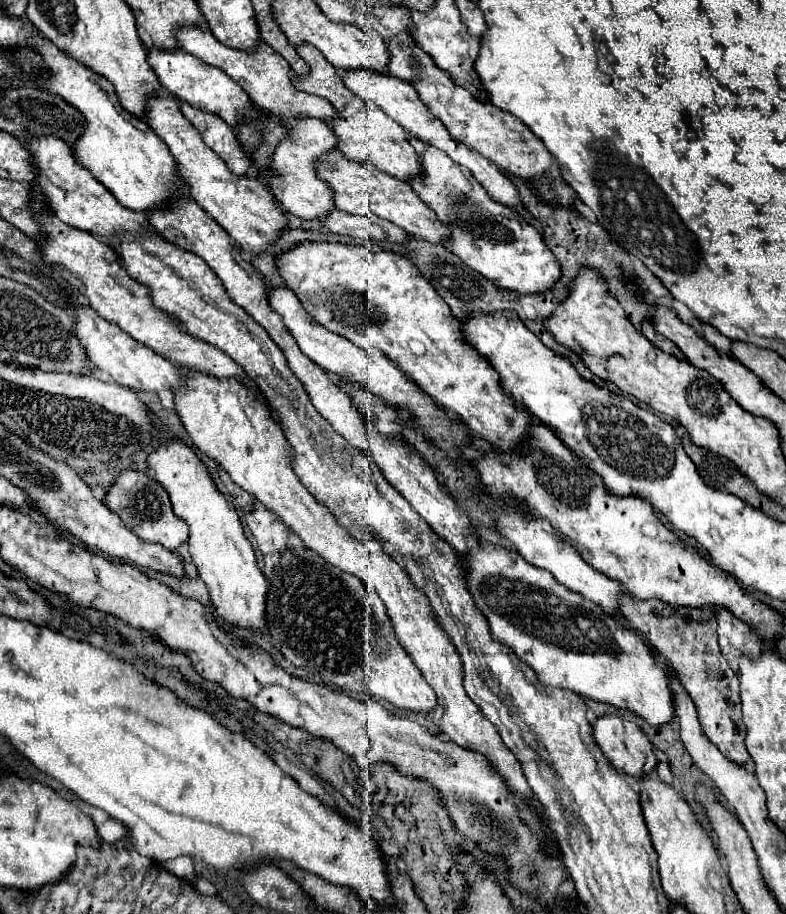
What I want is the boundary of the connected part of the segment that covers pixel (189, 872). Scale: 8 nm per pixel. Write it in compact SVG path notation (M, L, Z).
M177 857L177 859L171 859L171 861L163 863L163 867L167 867L167 871L171 871L173 875L177 875L179 879L185 879L185 881L195 881L195 877L197 877L191 857Z

